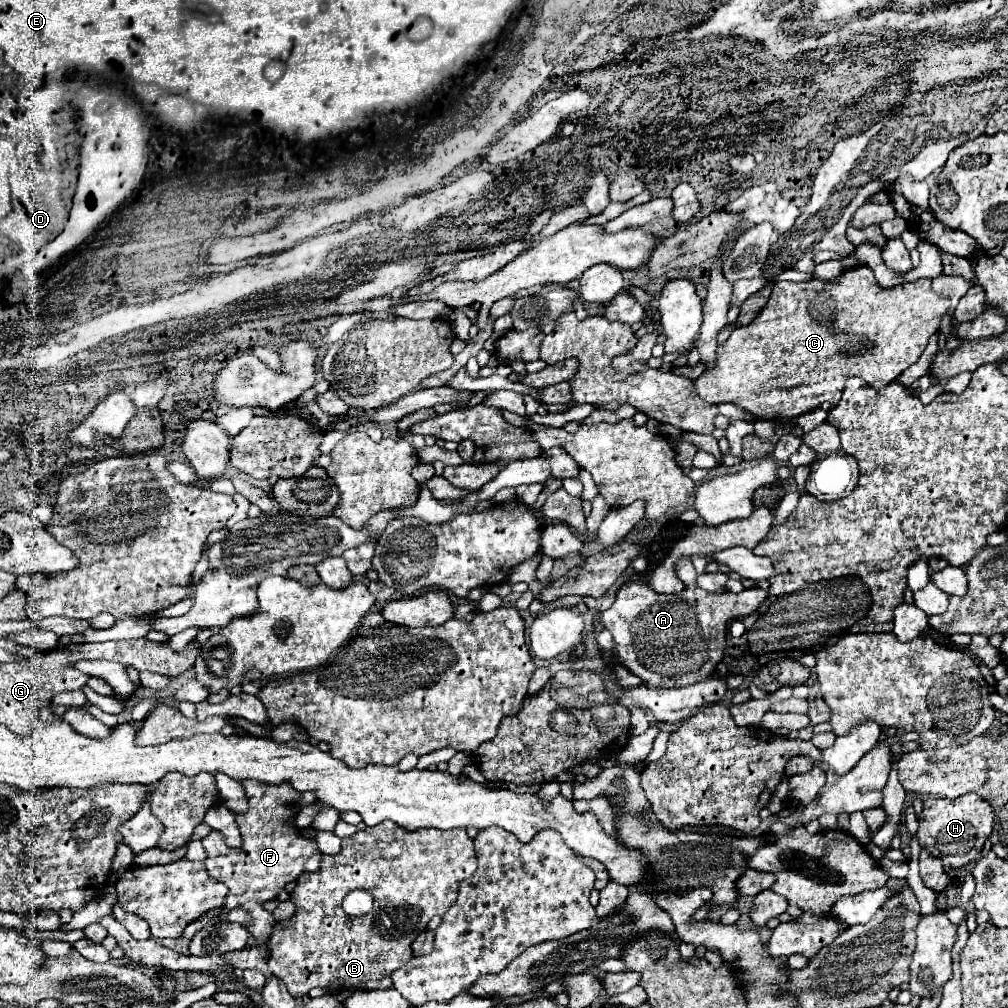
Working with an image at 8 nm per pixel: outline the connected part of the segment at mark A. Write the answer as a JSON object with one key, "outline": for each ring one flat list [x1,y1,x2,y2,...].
{"outline":[[690,559,676,563,676,575,686,585,678,597,660,595,644,583,630,583,620,587,614,605,602,611,602,623,614,635,620,663,644,679,648,687,682,687,710,677,722,661,730,623,754,613,766,599,766,591,760,587,744,589,738,595,732,591,708,593,700,589]]}

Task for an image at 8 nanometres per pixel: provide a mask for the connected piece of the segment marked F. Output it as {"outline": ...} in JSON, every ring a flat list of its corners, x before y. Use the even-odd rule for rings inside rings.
{"outline":[[246,779,240,783,248,799,248,809,244,813,234,813,236,825,242,835,242,847,238,849,228,847,220,831,212,831,208,837,202,839,202,845,208,855,208,875,214,877,216,881,222,881,228,887,226,903,222,907,208,911,204,917,214,917,220,913,228,913,232,909,242,909,252,917,250,925,246,925,246,931,254,939,266,941,276,921,272,913,264,909,264,903,268,899,276,899,278,893,284,891,286,883,296,881,300,873,320,869,322,853,318,849,316,839,304,837,300,829,294,825,296,811,298,811,294,799,302,795,300,791,296,791,287,782,268,785,256,779,250,781]]}

